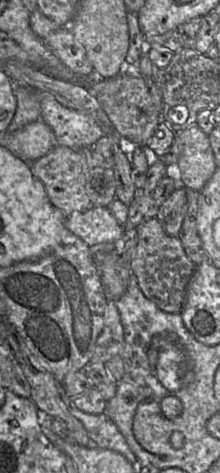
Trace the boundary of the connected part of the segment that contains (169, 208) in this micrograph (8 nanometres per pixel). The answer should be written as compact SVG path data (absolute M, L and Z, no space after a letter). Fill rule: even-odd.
M179 187L159 206L156 218L164 231L178 237L187 211L186 187Z

